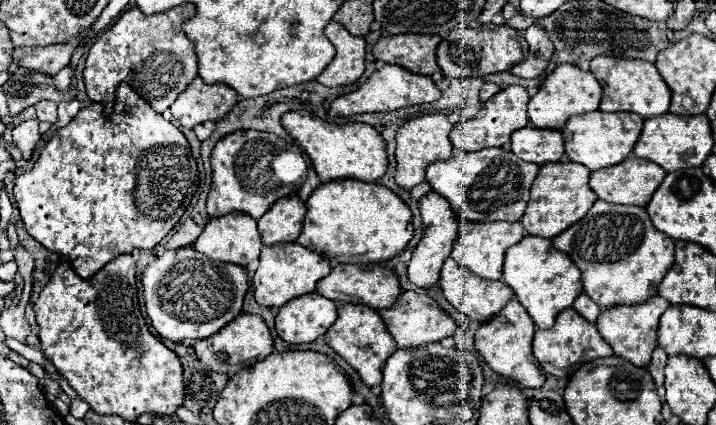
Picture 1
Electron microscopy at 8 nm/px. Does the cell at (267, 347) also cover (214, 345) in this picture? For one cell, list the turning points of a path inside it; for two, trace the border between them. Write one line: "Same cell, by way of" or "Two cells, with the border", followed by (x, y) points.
Same cell, by way of (221, 340)

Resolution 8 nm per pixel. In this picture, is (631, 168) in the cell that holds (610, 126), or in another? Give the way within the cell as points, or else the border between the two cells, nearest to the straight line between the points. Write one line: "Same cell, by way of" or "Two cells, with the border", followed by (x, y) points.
Two cells, with the border (591, 172), (596, 172), (597, 170), (608, 168), (609, 166), (616, 166), (617, 164), (624, 162), (630, 155), (632, 155)

